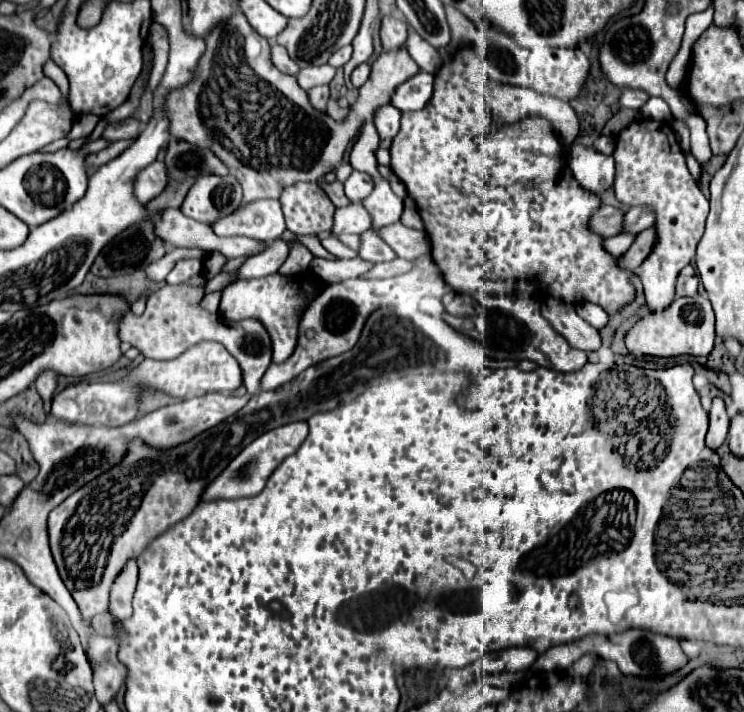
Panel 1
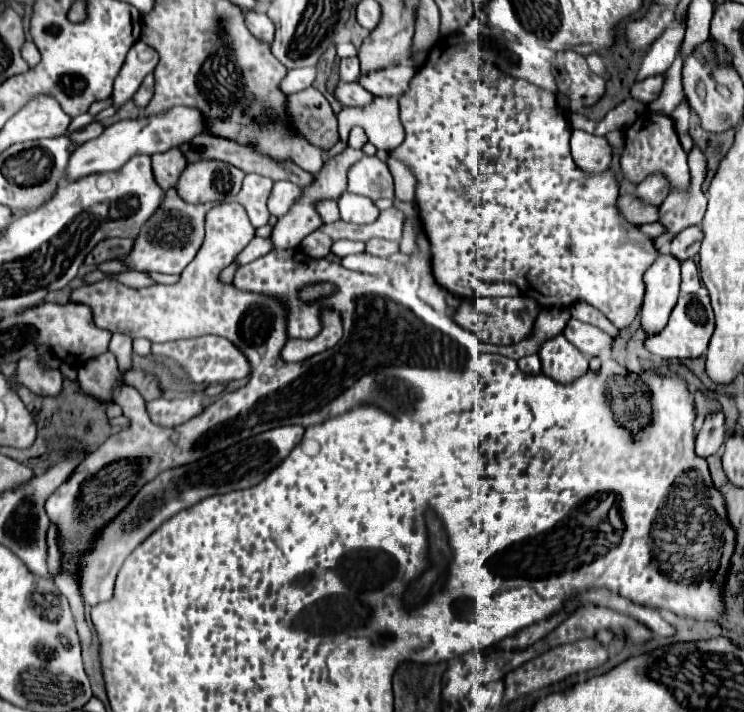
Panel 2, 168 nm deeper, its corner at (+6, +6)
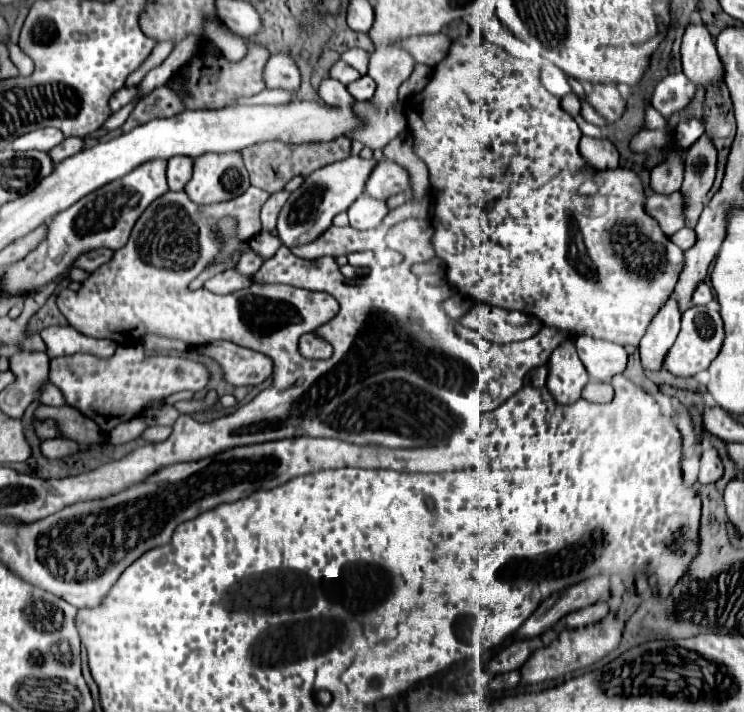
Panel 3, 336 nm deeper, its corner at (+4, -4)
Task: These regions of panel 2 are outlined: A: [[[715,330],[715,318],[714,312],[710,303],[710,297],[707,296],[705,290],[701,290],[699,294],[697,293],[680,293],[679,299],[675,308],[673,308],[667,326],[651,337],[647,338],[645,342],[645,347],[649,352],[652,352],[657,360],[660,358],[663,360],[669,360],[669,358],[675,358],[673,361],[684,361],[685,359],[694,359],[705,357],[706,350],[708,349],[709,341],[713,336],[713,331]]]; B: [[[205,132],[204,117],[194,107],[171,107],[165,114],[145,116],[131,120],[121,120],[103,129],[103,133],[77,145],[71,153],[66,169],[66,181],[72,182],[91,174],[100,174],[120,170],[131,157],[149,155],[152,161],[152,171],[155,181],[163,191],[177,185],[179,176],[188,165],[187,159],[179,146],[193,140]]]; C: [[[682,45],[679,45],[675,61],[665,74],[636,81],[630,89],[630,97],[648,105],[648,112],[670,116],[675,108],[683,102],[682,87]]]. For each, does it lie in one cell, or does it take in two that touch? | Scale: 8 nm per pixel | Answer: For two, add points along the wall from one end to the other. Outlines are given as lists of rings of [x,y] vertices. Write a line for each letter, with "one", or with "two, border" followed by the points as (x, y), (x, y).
A: one
B: two, border (178, 147), (171, 147), (166, 151), (157, 152), (150, 156)
C: two, border (664, 74), (661, 92), (657, 98), (647, 104)

